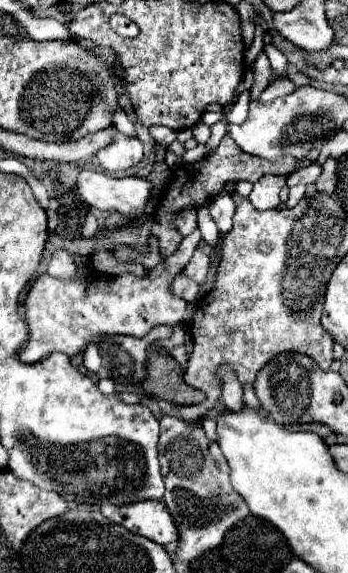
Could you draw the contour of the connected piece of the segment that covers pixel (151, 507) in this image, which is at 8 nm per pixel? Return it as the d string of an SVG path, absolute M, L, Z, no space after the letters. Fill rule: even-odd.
M162 499L140 501L132 505L102 505L102 515L112 523L126 527L132 533L152 539L154 543L168 545L178 541L178 529Z

